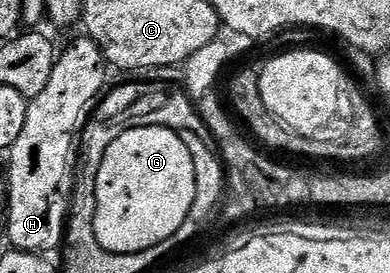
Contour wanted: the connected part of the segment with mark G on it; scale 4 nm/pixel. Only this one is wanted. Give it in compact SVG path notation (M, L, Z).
M166 125L127 130L105 152L95 185L95 235L114 254L136 254L153 248L181 228L193 208L196 181L188 148Z

